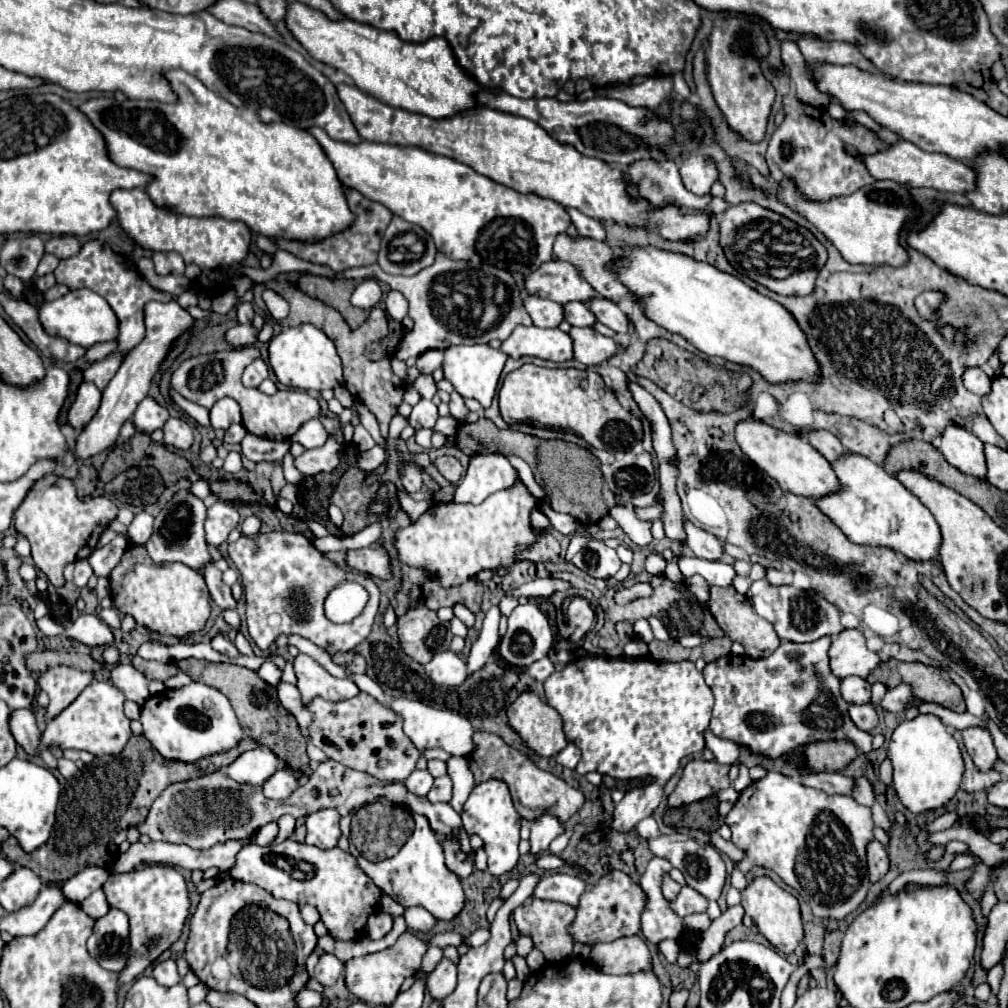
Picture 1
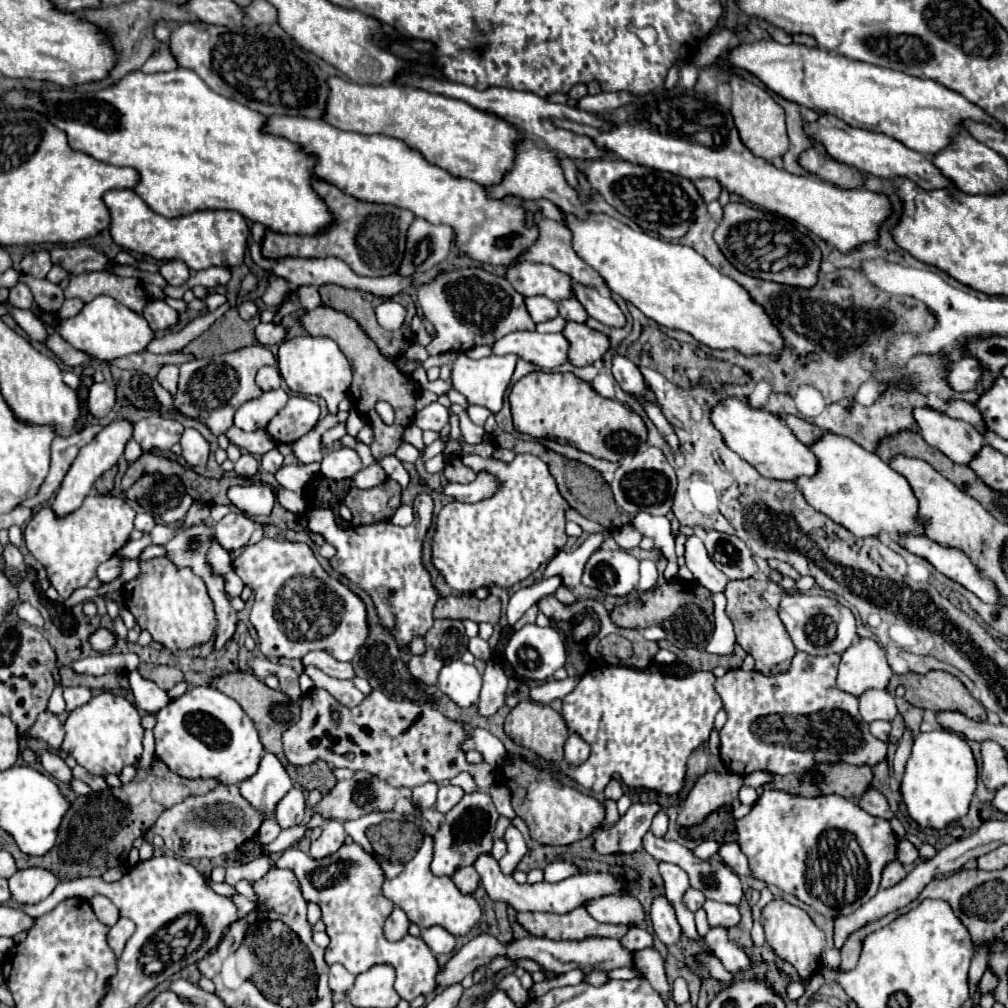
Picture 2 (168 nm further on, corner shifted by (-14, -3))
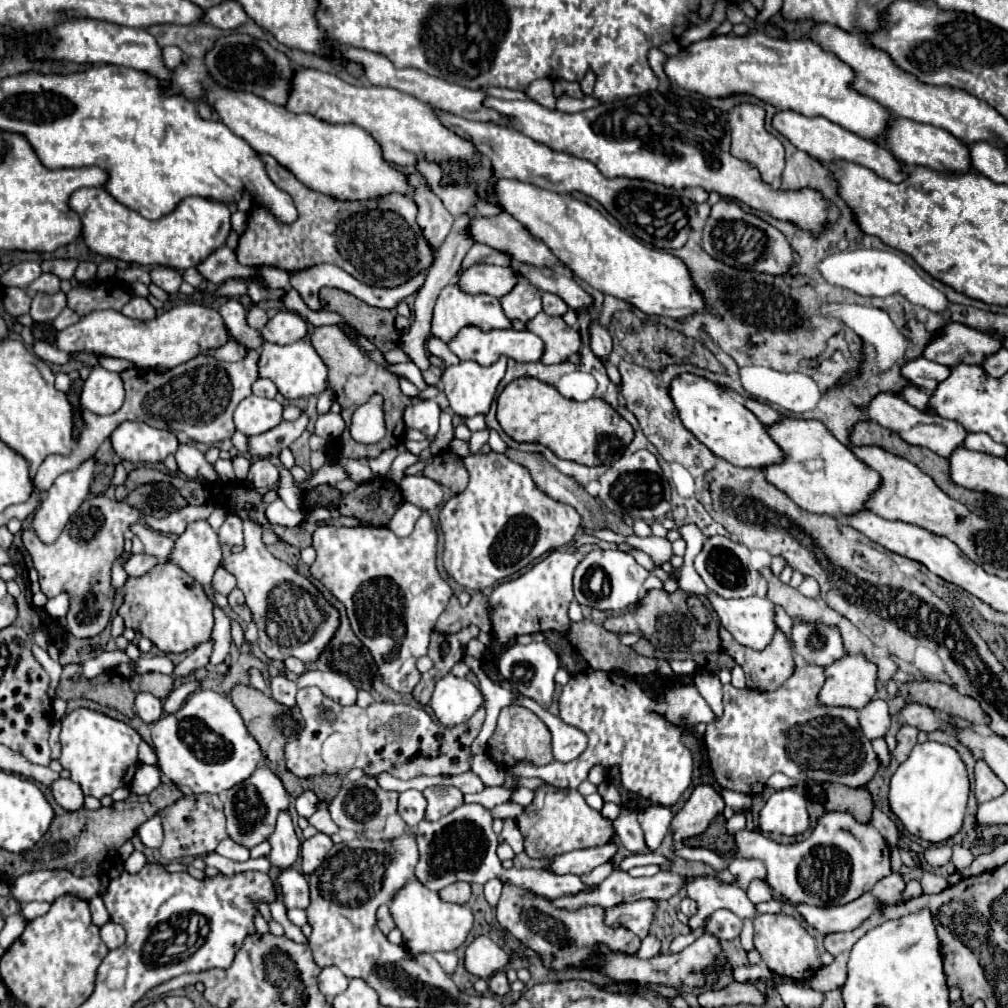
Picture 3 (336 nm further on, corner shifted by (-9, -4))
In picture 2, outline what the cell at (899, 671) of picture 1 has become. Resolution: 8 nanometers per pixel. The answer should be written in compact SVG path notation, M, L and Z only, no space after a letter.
M930 671L926 675L920 673L908 673L908 675L894 675L888 683L888 691L894 691L898 685L906 687L906 695L904 699L920 709L928 709L928 711L958 711L964 713L966 717L974 719L974 721L986 721L986 709L968 693L968 689L950 673L946 671Z

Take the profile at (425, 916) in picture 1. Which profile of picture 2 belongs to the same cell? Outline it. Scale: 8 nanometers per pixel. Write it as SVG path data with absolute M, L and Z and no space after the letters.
M424 929L422 931L422 939L426 941L426 945L436 953L436 955L452 955L456 943L454 937L450 937L450 933L446 933L444 929Z

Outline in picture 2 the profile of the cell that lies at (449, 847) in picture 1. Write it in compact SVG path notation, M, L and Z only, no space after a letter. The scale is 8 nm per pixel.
M462 867L452 875L452 881L464 895L472 895L480 883L480 877L474 867Z

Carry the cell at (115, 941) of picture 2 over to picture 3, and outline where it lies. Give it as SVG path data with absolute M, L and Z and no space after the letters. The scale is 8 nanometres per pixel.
M109 922L109 926L101 928L101 936L103 936L103 940L107 942L109 948L117 948L119 944L123 944L123 936L125 934L123 934L123 928L119 924Z

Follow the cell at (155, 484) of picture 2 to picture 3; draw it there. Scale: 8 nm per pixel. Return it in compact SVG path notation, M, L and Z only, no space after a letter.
M157 482L157 484L141 484L137 490L133 490L125 502L133 508L137 508L143 514L163 518L171 514L173 510L179 510L187 506L185 498L179 494L177 488L173 488L169 482Z

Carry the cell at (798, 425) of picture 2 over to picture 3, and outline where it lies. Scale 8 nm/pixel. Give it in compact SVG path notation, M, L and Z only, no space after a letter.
M747 398L745 402L743 402L765 426L773 426L773 424L777 424L783 416L779 414L779 412L775 412L769 404L761 404L761 402L757 402L757 400L753 400L753 398Z

